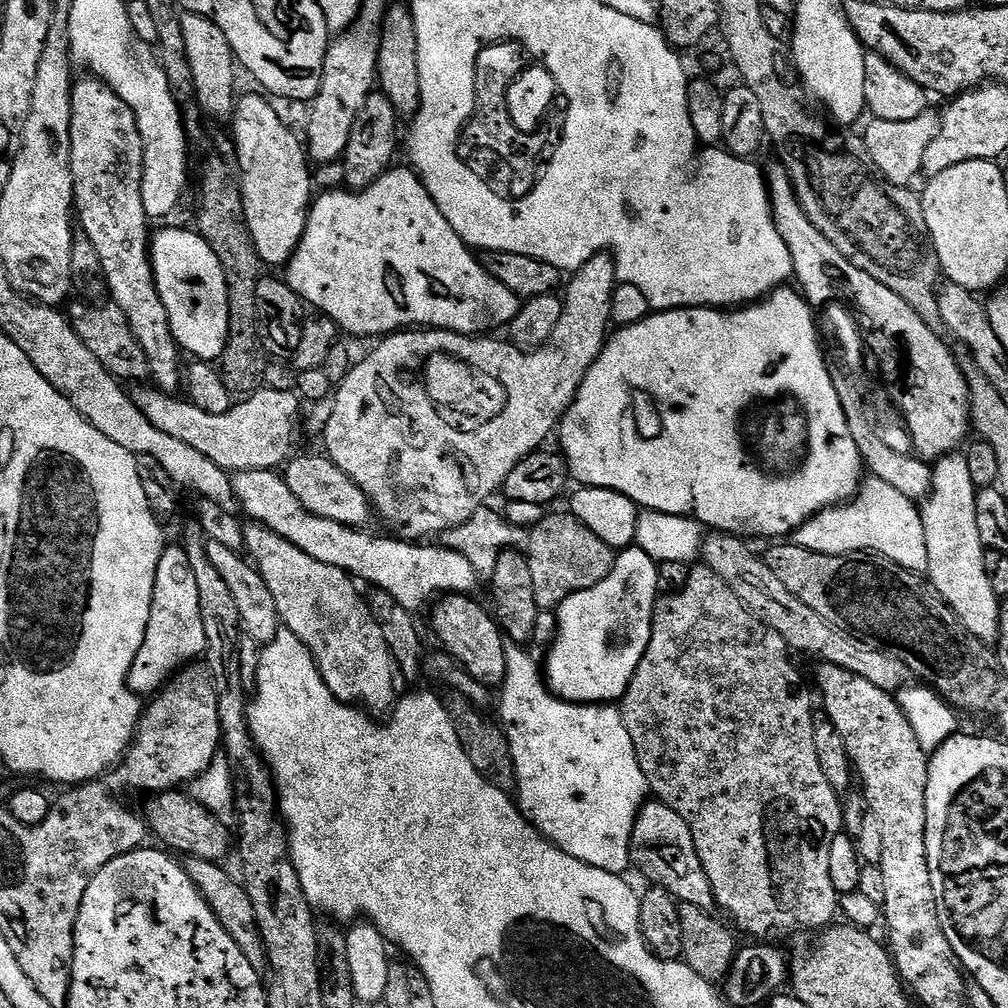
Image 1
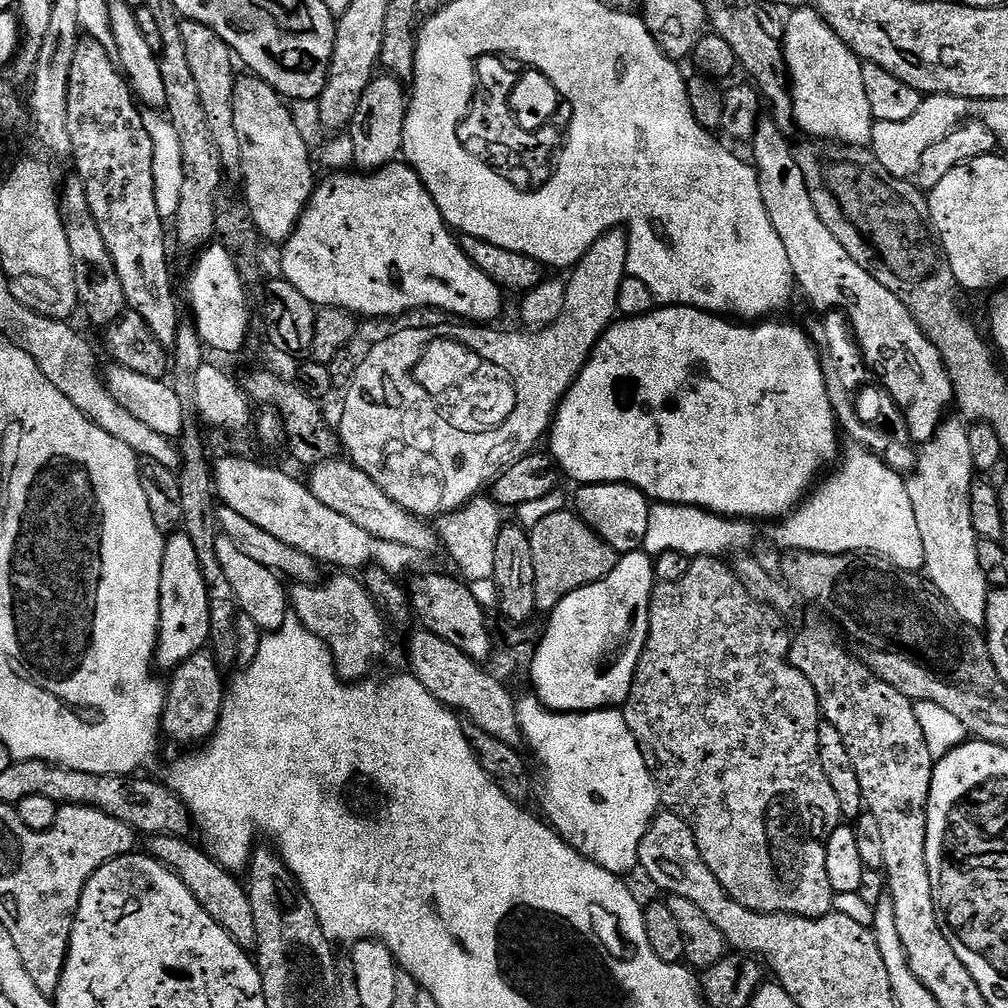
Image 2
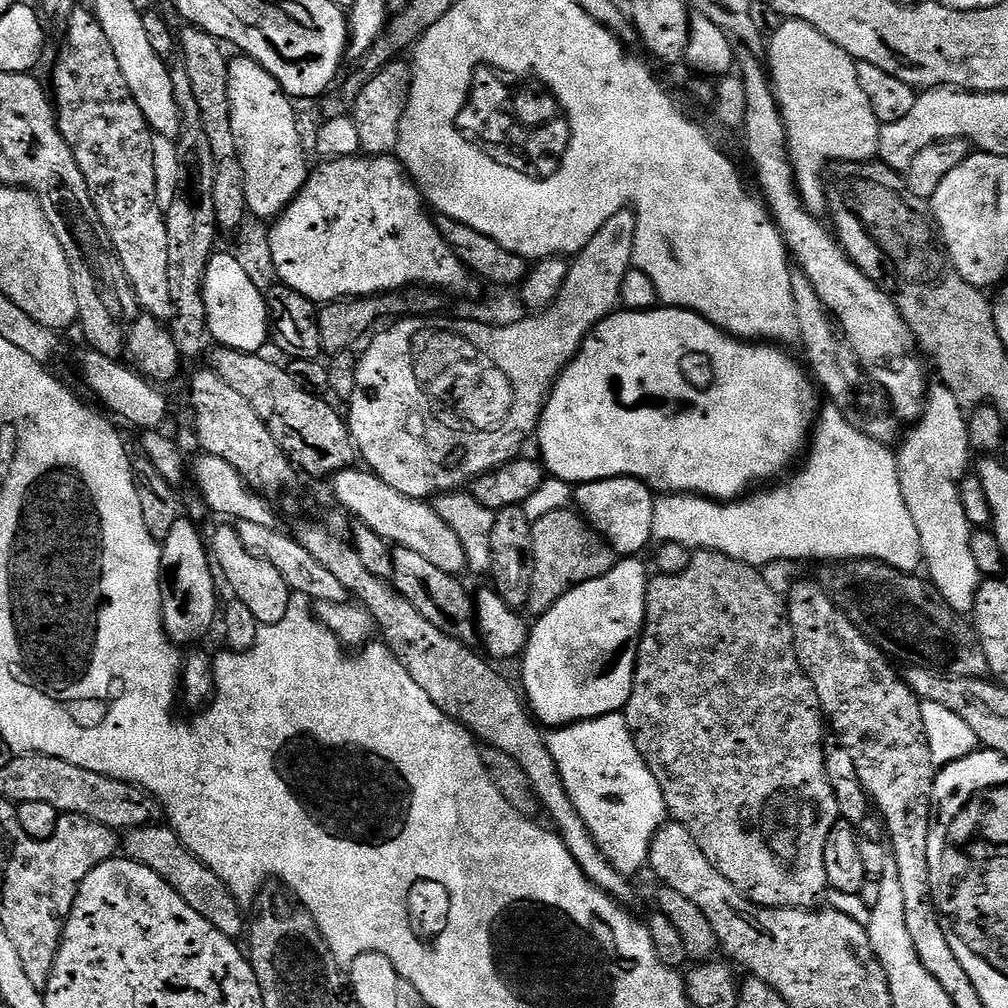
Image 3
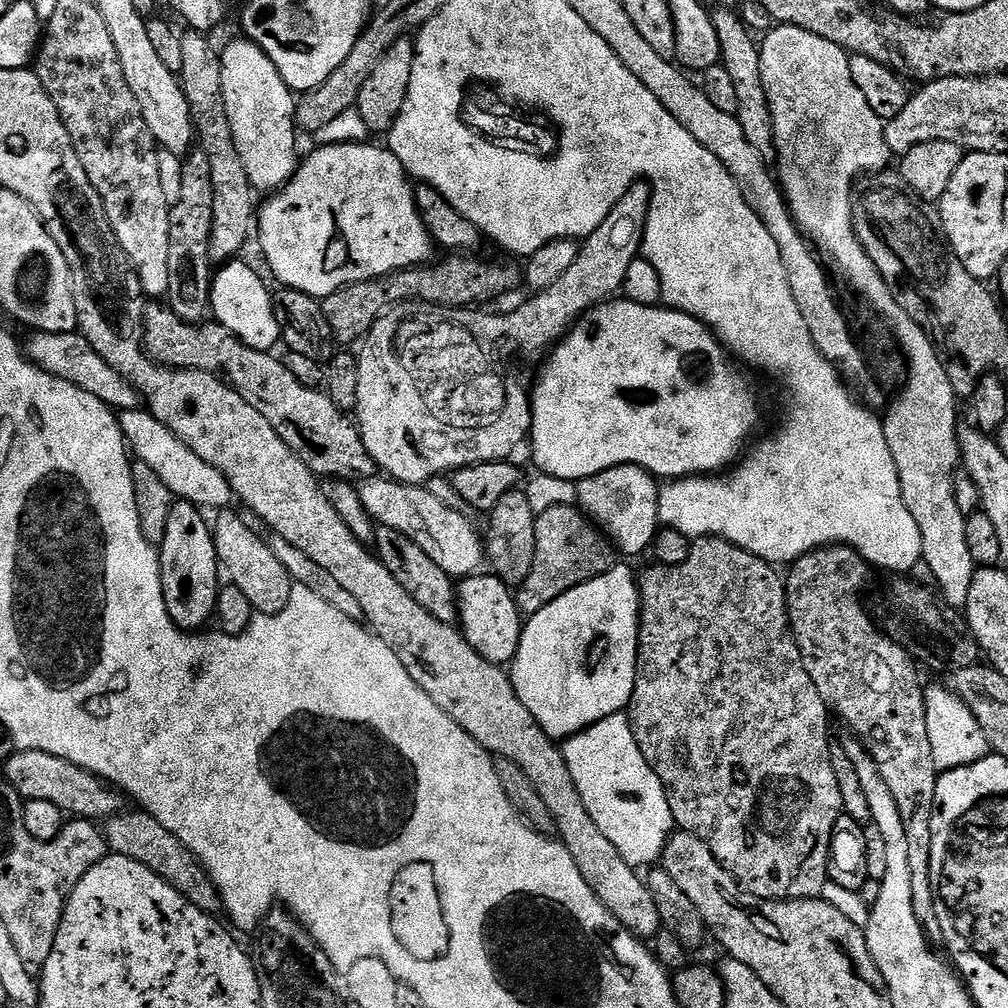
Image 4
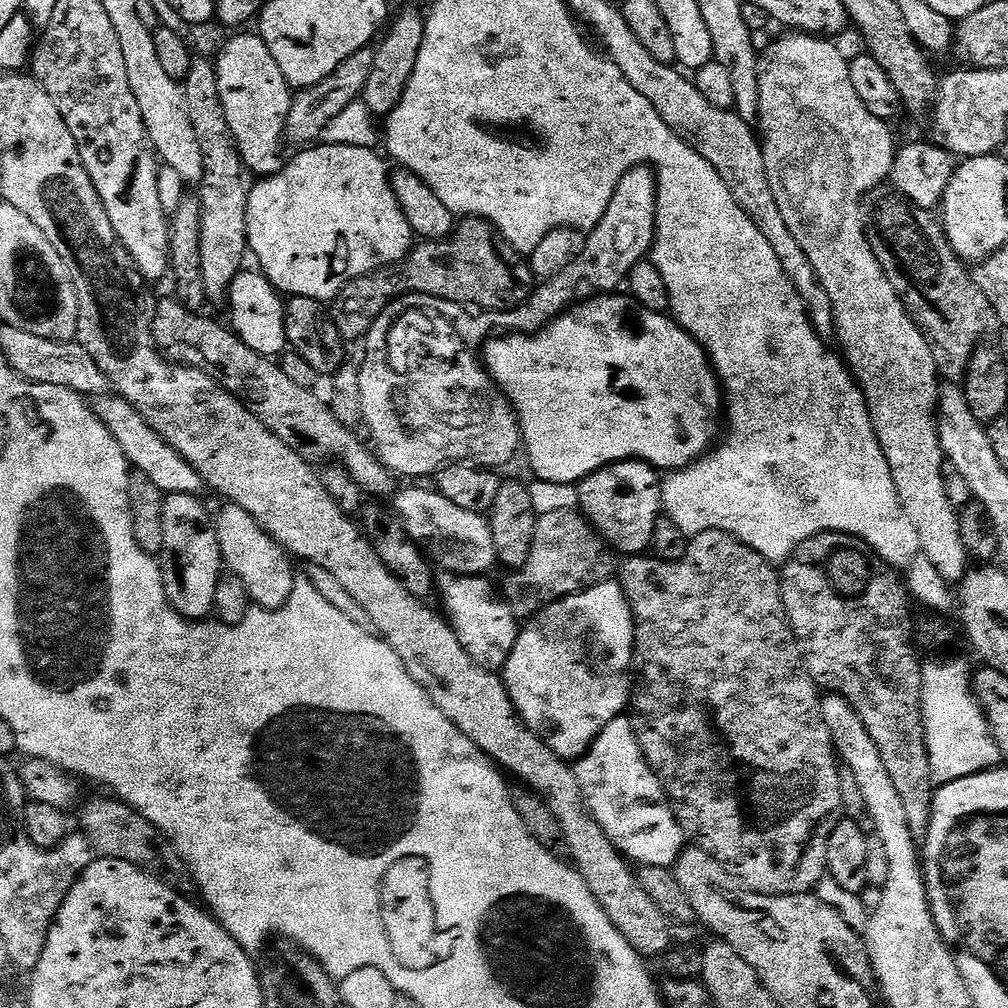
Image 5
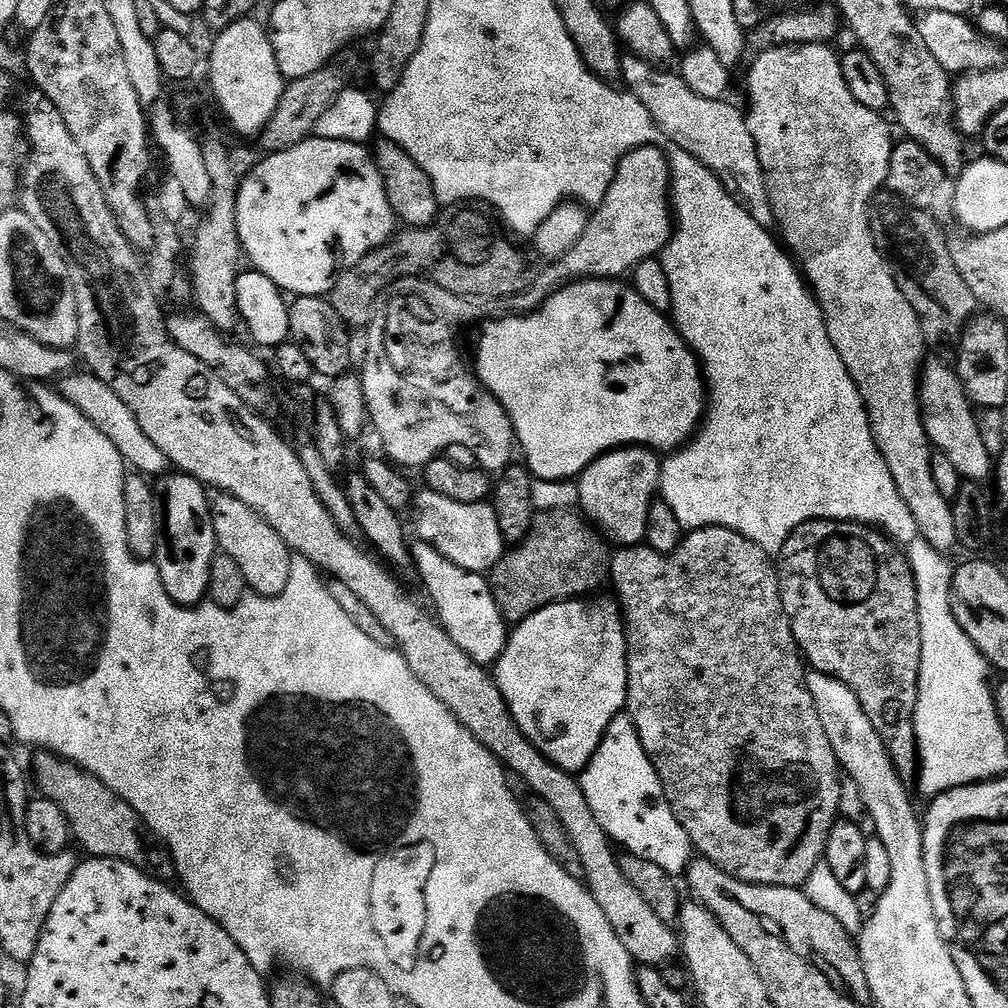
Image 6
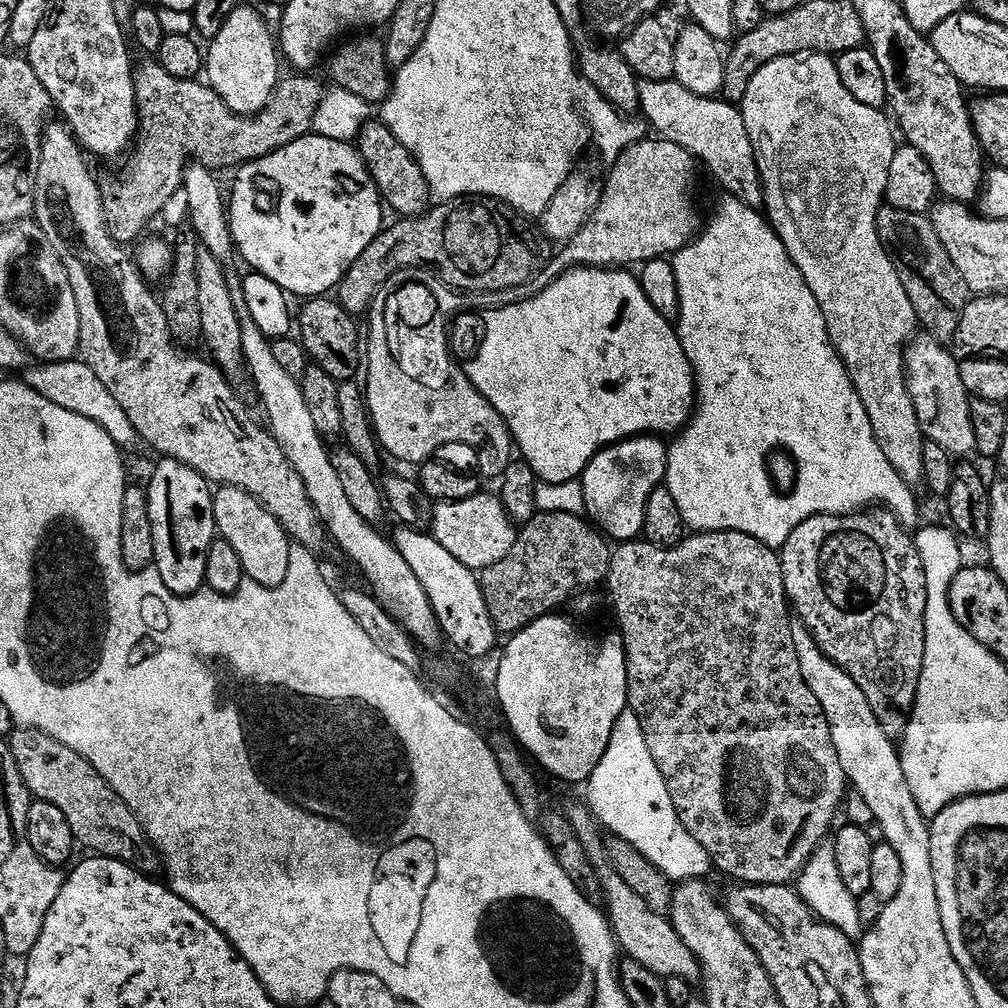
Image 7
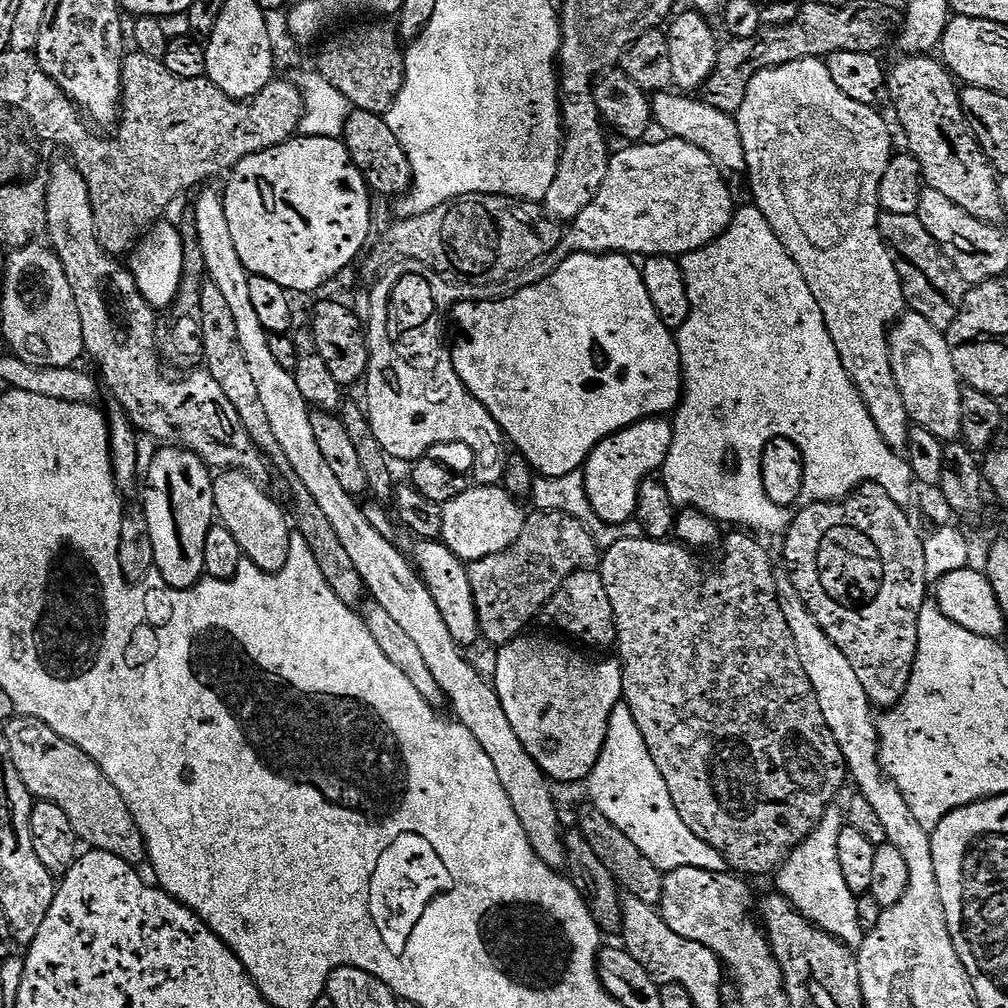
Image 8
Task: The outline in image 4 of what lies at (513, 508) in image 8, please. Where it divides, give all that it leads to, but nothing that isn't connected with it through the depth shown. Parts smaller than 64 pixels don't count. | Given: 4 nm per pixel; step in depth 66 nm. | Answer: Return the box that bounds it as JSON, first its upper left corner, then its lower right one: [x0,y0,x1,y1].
[358,478,486,578]

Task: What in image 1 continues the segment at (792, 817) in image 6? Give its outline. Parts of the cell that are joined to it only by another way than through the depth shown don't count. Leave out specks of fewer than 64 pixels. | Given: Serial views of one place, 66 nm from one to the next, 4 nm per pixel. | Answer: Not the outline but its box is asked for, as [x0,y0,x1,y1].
[619,566,844,938]

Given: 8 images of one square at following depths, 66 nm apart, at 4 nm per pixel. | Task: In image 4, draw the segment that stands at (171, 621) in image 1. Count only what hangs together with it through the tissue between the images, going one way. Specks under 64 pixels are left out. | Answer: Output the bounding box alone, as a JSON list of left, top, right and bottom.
[158,503,222,630]

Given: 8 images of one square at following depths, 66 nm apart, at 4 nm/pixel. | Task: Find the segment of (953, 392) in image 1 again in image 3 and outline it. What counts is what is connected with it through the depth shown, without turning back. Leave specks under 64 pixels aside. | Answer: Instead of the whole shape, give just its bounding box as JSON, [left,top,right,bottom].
[738,51,930,422]

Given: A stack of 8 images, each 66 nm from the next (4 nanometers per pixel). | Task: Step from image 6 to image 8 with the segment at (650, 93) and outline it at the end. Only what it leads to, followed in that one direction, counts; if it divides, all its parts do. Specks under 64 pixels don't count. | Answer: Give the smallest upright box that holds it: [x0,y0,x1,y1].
[651,92,746,173]

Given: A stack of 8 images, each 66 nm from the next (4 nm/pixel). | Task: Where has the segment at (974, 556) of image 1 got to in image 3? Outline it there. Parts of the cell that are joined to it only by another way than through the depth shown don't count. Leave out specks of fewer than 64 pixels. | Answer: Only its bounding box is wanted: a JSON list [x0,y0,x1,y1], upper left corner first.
[896,382,982,614]

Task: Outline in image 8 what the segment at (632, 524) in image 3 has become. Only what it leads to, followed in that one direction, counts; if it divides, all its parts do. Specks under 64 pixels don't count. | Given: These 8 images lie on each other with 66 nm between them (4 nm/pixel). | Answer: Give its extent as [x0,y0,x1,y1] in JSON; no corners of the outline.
[582,417,672,525]

